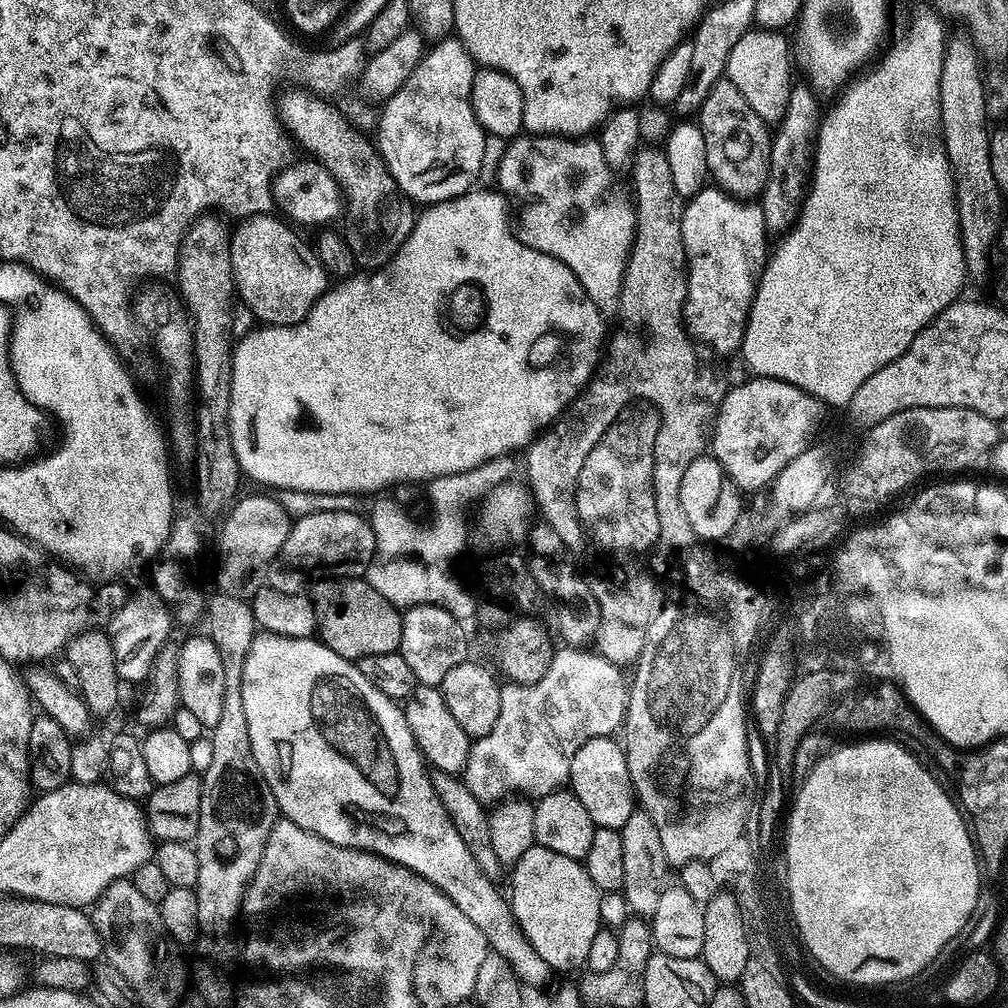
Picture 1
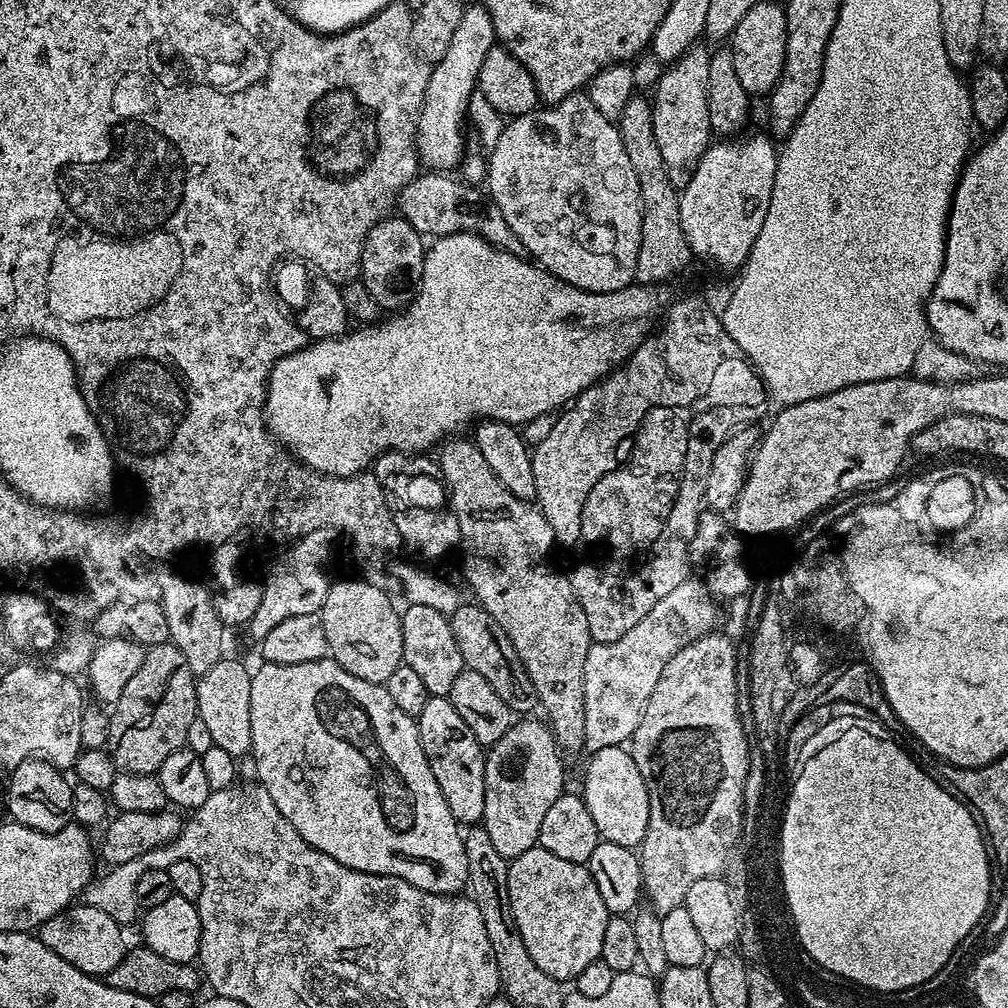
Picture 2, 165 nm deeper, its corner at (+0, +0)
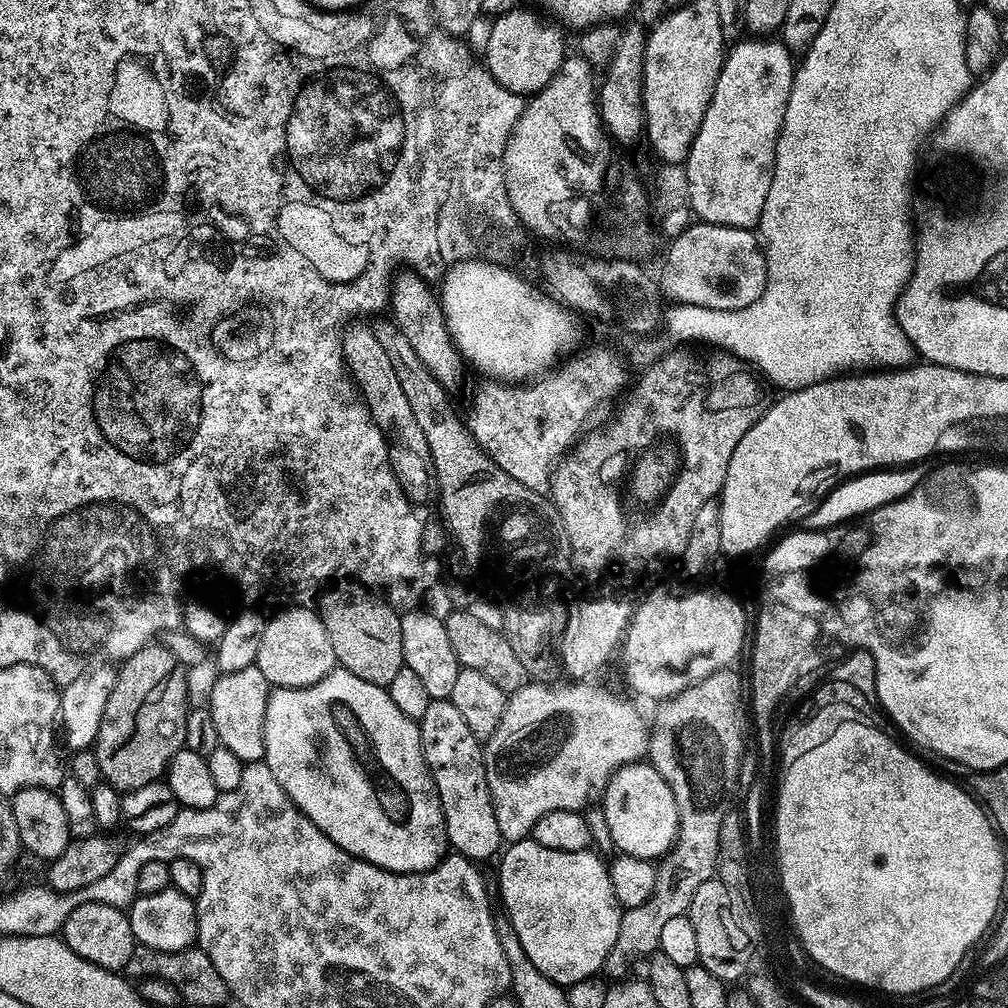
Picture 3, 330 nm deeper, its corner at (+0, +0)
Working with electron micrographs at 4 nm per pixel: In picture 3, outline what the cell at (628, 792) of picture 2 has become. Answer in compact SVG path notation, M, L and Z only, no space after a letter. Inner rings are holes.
M648 762L628 764L612 776L602 794L602 811L615 847L625 856L659 861L672 851L680 834L674 790Z

